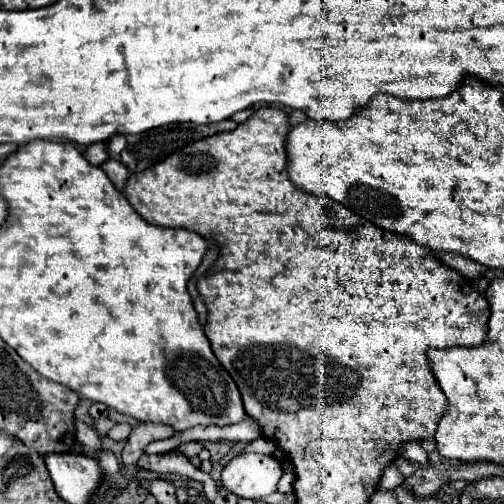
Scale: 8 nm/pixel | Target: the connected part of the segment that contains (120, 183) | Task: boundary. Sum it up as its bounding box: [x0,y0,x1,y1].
[100,159,128,191]

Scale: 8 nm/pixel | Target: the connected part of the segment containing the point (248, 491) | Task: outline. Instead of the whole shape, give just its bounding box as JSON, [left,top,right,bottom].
[222,453,282,501]

